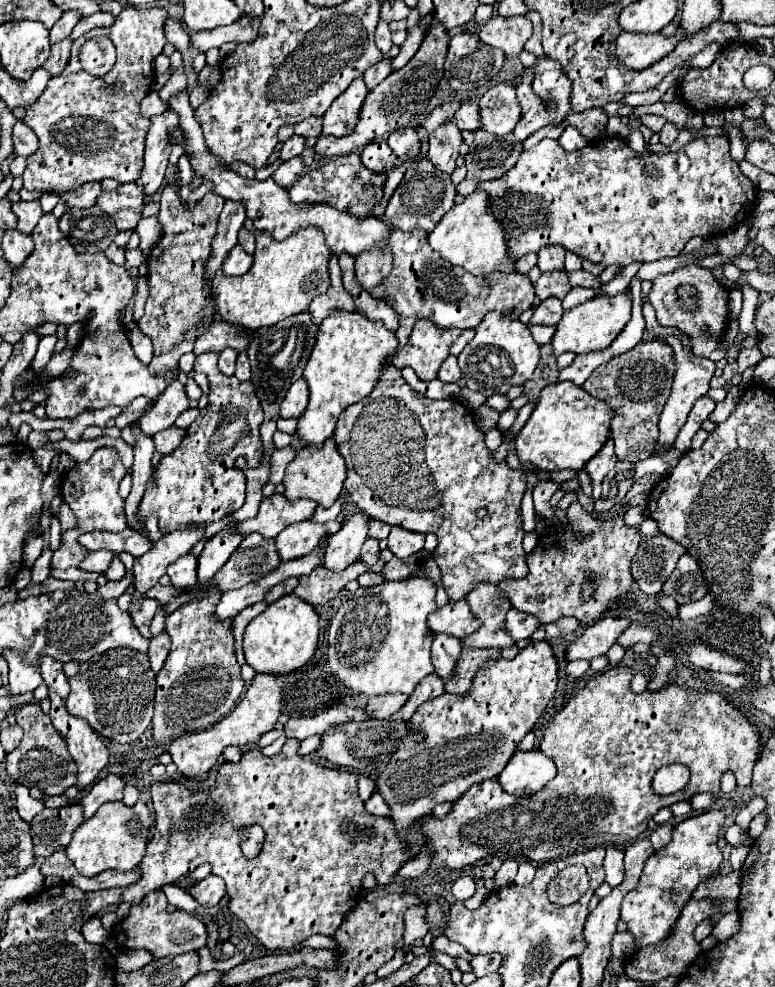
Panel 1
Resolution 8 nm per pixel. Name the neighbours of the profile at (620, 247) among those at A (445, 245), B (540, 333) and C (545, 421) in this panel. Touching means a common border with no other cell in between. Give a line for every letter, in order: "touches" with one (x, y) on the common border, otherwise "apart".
A: touches (500, 223)
B: apart
C: apart

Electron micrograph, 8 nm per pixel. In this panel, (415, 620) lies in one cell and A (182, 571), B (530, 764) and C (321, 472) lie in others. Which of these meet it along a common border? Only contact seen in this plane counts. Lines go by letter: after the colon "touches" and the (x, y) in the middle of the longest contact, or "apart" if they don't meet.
A: apart
B: apart
C: apart

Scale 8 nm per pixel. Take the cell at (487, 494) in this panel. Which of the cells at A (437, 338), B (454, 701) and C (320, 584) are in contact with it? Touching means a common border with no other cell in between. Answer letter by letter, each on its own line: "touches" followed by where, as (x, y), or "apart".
A: touches (394, 365)
B: apart
C: apart

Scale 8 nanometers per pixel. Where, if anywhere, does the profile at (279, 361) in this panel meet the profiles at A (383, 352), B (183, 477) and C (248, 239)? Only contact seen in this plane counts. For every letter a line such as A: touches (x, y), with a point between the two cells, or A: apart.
A: touches (312, 351)
B: touches (262, 419)
C: apart

